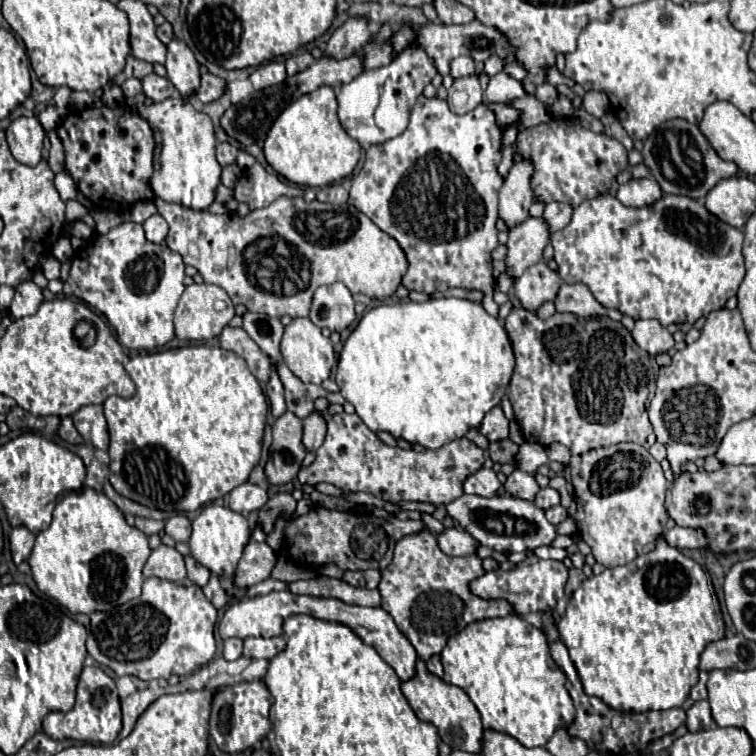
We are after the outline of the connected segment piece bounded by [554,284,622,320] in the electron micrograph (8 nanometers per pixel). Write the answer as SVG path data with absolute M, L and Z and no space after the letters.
M562 284L560 292L556 296L556 312L570 312L574 316L586 318L586 316L610 316L614 320L622 320L622 314L618 310L606 310L602 304L596 302L596 298L586 290L586 286L570 286Z

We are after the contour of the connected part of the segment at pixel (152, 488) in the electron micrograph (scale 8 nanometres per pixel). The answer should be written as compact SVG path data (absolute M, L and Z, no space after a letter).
M194 344L186 347L176 348L176 350L164 350L156 354L138 354L130 358L130 362L124 365L126 372L136 384L136 394L134 398L120 398L120 396L110 396L104 402L104 416L108 420L108 432L110 432L110 480L112 486L118 494L144 504L148 508L158 508L158 510L176 510L176 512L196 512L204 504L224 498L230 490L236 486L244 484L252 472L252 468L260 462L260 452L262 452L262 440L264 440L264 426L266 426L266 414L268 414L268 402L266 396L258 384L258 380L250 374L244 358L236 356L234 352L222 350L219 346L207 346L204 344Z

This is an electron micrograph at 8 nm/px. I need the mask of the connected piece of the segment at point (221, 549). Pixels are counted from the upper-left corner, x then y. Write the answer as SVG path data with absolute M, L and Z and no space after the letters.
M208 504L192 522L192 538L188 546L190 546L190 554L212 574L232 578L236 564L242 556L242 550L248 542L250 542L250 526L242 514L218 504Z

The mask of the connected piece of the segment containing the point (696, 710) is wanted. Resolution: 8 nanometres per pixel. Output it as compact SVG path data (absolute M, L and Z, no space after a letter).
M706 700L694 702L694 706L690 710L686 710L686 726L688 732L698 732L698 730L706 730L710 726L714 726L714 718L710 712L710 704Z

